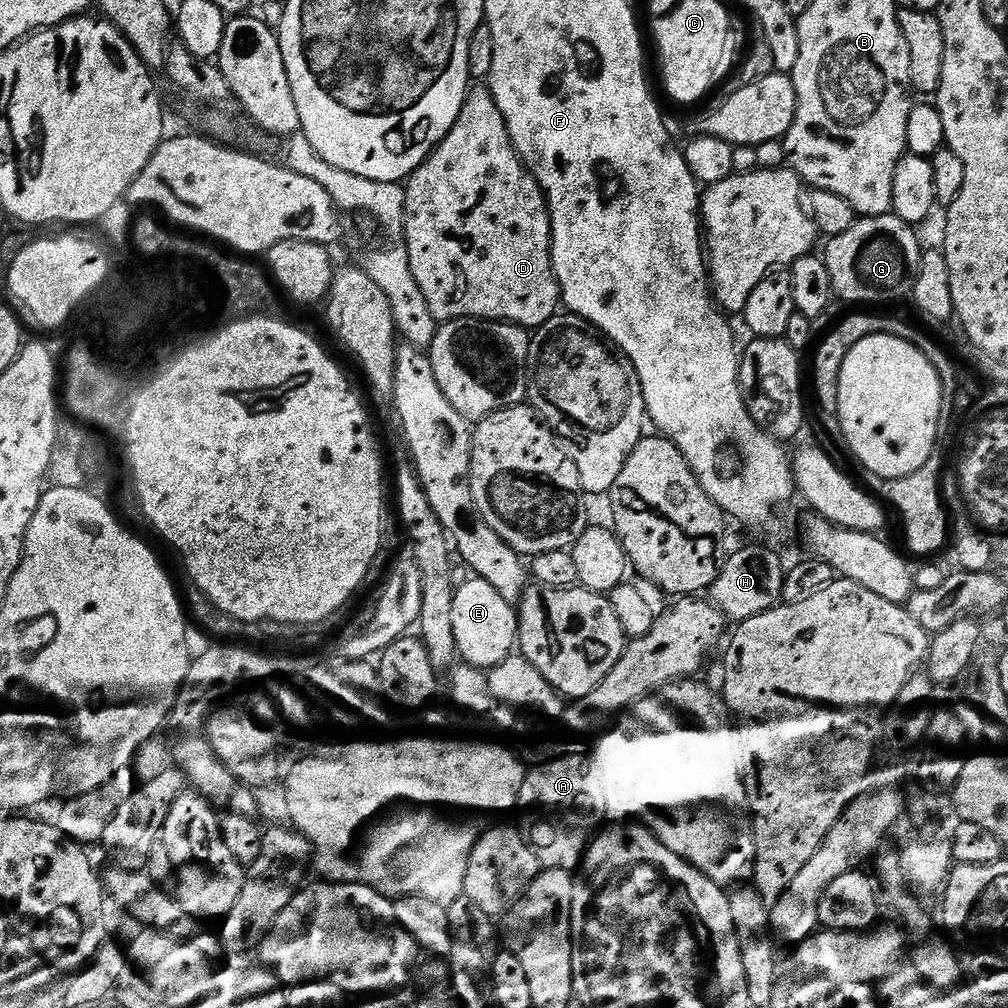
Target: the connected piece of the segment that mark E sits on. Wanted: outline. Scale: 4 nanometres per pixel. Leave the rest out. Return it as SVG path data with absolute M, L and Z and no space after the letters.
M468 578L459 585L454 598L454 642L456 655L463 663L476 668L498 666L507 656L513 655L520 635L520 618L517 609L490 582Z

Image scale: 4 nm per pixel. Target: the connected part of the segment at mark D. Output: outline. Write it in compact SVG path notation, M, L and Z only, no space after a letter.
M487 86L469 87L468 96L464 99L464 105L450 134L446 134L444 141L433 148L432 155L423 164L418 165L415 172L408 177L404 188L404 240L408 246L410 270L418 282L418 290L422 290L422 298L426 298L426 306L430 306L430 314L434 314L438 322L469 318L498 320L535 330L541 328L551 316L557 315L562 301L560 283L556 280L552 269L552 219L548 213L548 203L538 182L528 171L520 155L516 153L516 147L506 130L506 122L502 118L502 110L498 110L498 102L494 102L492 92Z

